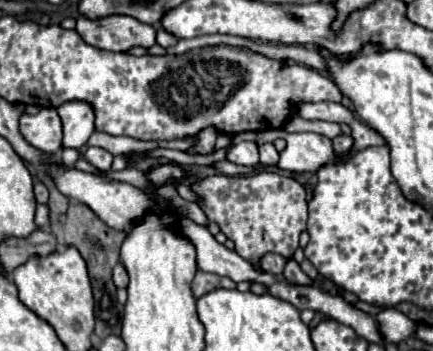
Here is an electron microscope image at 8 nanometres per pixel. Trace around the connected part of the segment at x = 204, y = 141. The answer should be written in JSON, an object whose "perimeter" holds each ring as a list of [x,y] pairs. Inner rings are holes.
{"perimeter":[[[208,127],[197,135],[198,143],[195,147],[185,151],[188,154],[202,154],[206,155],[216,150],[215,142],[218,132],[213,127]]]}

